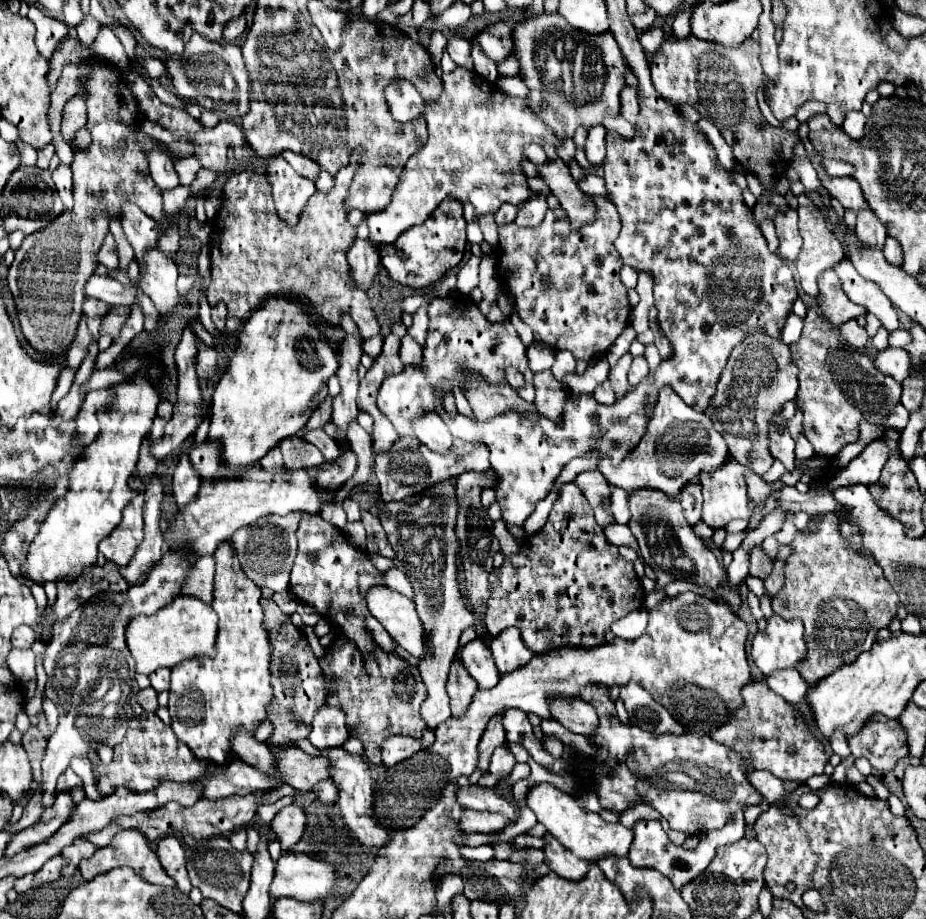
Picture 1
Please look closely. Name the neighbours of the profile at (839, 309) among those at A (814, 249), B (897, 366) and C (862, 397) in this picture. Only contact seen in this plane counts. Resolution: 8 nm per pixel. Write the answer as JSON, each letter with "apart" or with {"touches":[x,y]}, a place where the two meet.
{"A":{"touches":[817,279]},"B":"apart","C":{"touches":[825,318]}}

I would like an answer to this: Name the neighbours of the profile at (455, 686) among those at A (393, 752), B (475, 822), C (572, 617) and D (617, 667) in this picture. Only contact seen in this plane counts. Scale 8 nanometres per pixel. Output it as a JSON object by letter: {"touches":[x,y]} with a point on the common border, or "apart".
{"A":"apart","B":"apart","C":"apart","D":{"touches":[467,707]}}

